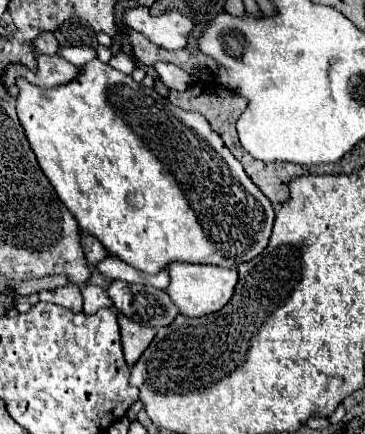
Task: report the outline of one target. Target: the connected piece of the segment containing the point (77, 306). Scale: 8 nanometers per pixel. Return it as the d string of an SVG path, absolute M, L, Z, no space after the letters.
M76 284L62 286L62 288L56 288L56 290L44 290L38 296L40 296L42 302L52 302L52 304L68 308L72 312L82 310L82 296L80 296L80 288Z

